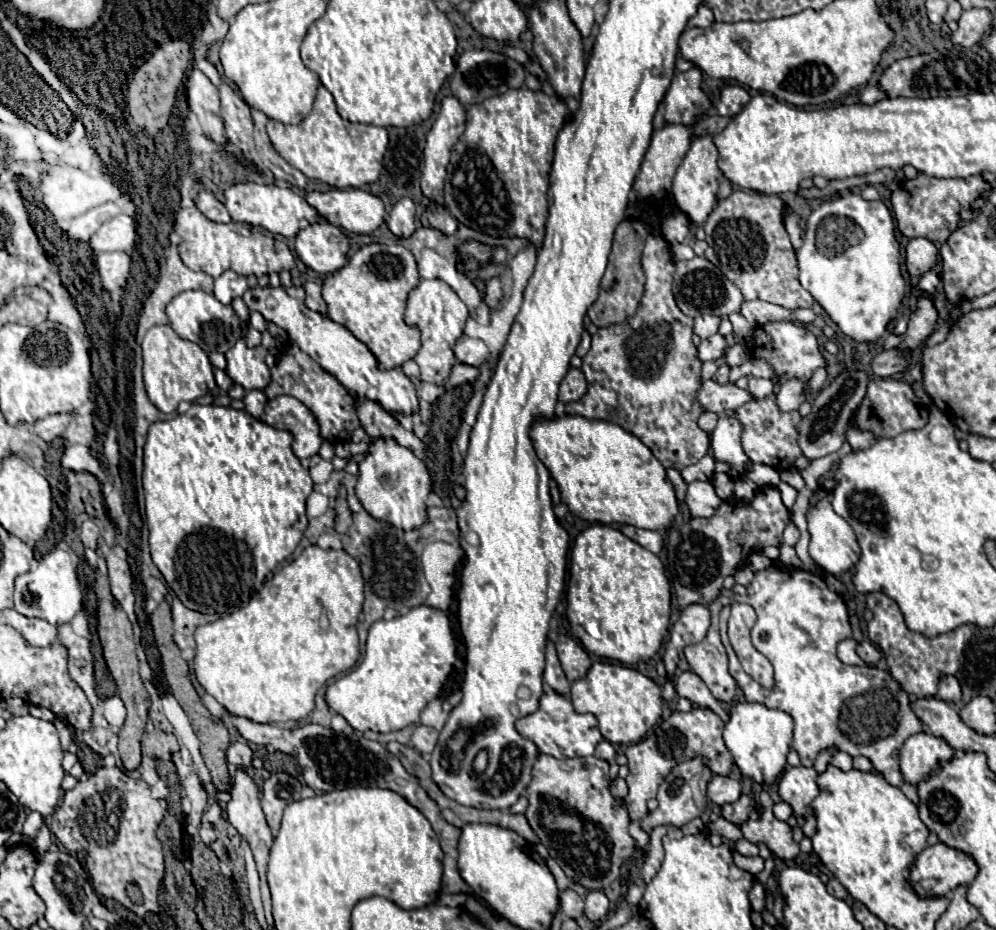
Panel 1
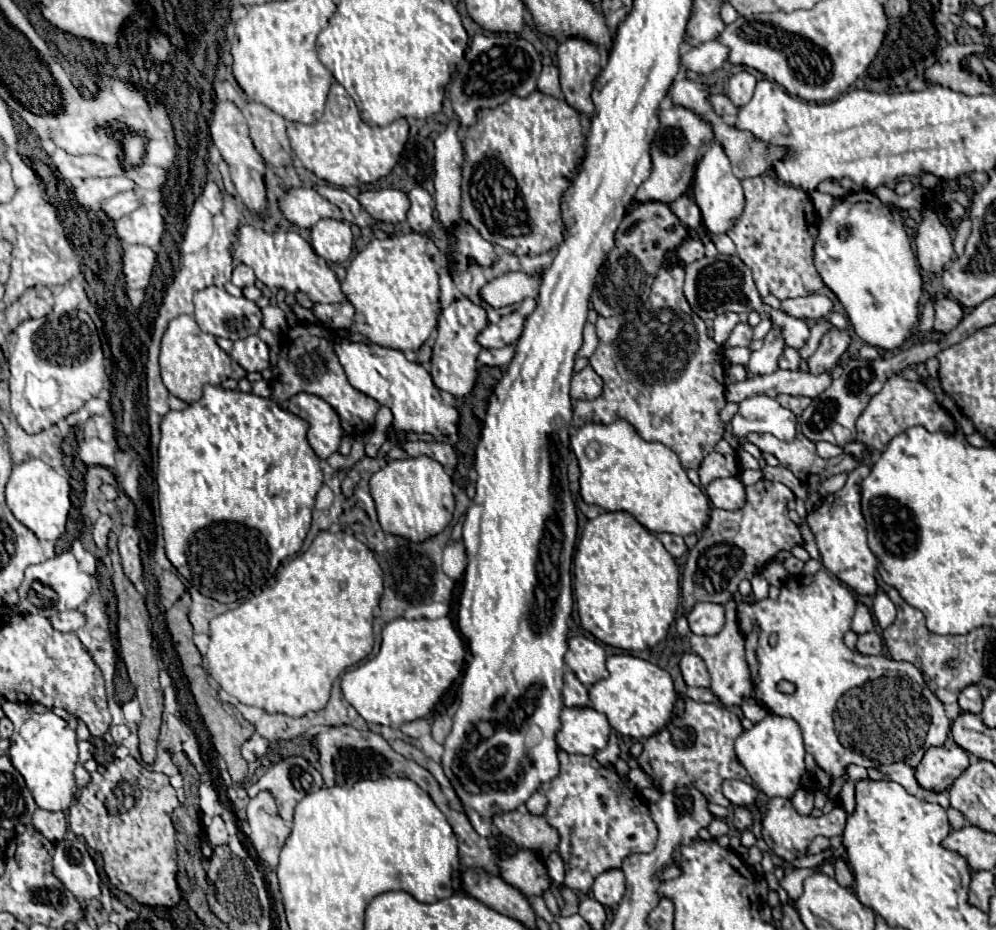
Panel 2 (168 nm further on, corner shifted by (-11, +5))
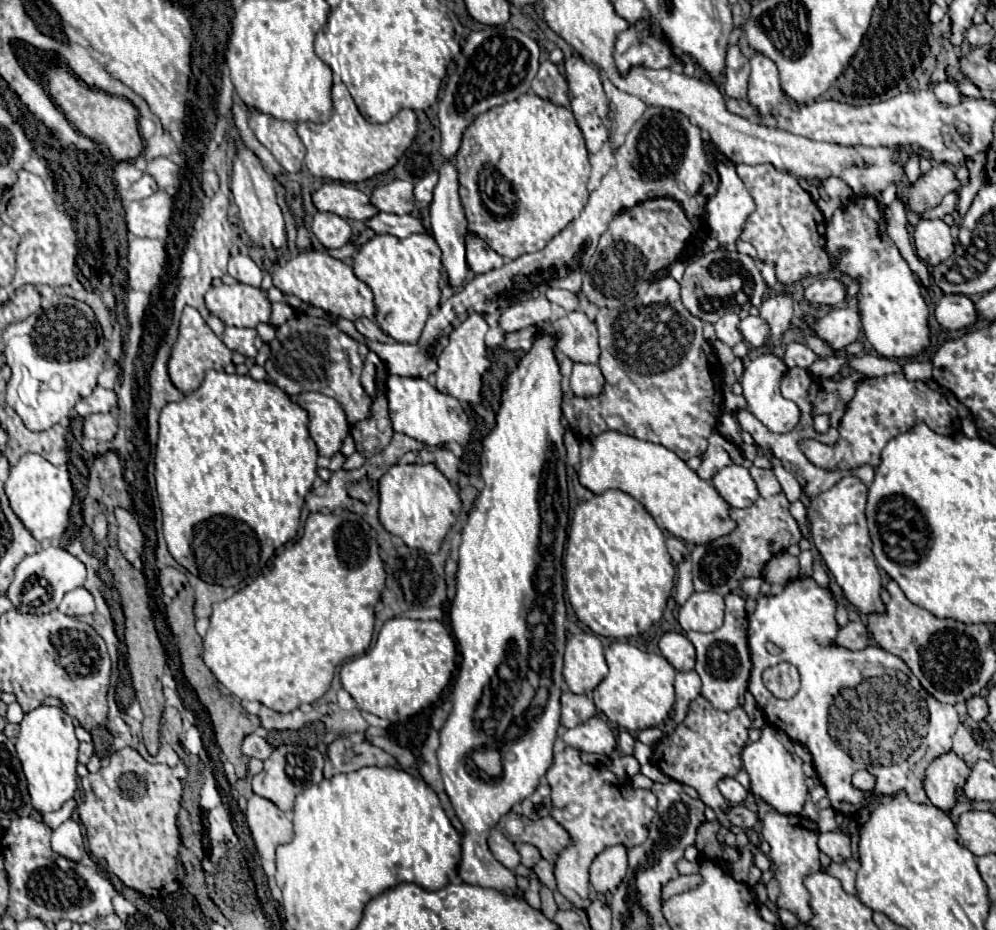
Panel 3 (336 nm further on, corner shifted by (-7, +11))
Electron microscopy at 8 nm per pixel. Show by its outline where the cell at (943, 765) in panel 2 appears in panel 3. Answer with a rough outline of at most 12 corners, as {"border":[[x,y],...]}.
{"border":[[955,751],[925,769],[929,801],[949,811],[969,777]]}

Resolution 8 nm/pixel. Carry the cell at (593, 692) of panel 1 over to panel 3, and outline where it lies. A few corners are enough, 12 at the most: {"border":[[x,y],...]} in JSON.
{"border":[[613,641],[591,691],[611,723],[637,733],[675,703],[675,667]]}

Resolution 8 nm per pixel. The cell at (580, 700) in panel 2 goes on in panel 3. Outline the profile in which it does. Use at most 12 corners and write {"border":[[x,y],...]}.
{"border":[[561,693],[563,727],[573,727],[595,715],[589,695]]}

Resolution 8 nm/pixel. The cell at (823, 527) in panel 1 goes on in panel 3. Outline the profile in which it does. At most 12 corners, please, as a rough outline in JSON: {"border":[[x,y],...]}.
{"border":[[855,475],[811,499],[807,521],[845,597],[883,611],[867,487]]}

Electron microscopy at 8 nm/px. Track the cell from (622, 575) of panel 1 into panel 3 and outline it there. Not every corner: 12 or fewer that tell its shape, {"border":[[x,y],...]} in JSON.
{"border":[[615,489],[579,503],[563,565],[593,633],[657,623],[675,567]]}

